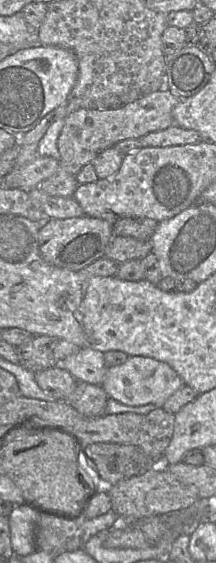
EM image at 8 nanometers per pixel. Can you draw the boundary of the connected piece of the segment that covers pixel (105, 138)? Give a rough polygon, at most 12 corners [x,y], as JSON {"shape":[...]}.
{"shape":[[163,88],[117,108],[80,108],[58,137],[76,176],[118,142],[174,125]]}

